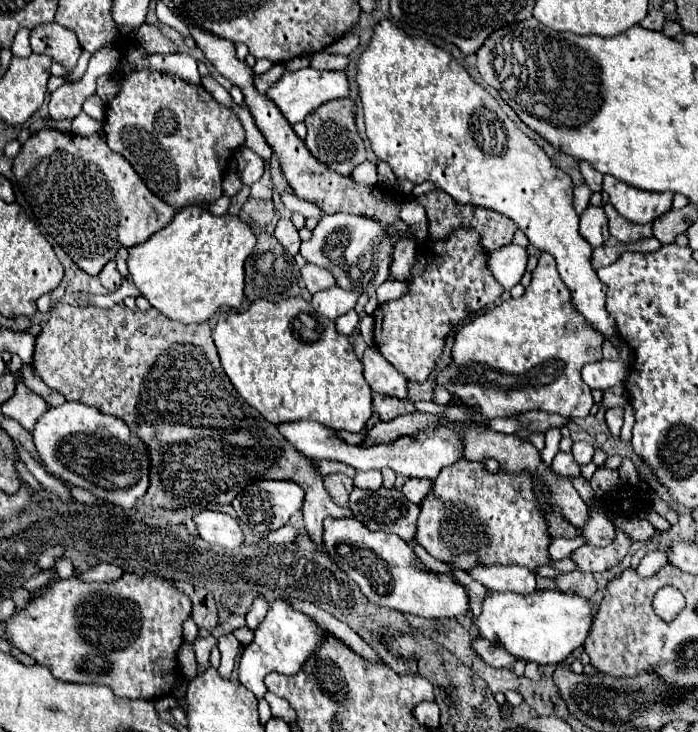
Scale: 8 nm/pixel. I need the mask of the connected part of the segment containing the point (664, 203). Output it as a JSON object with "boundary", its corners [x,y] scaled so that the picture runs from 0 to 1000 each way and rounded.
{"boundary":[[[864,240],[864,262],[872,268],[872,276],[881,287],[907,306],[927,306],[936,303],[941,295],[961,287],[964,265],[938,265],[938,262],[918,262],[901,251],[890,251],[878,240]]]}

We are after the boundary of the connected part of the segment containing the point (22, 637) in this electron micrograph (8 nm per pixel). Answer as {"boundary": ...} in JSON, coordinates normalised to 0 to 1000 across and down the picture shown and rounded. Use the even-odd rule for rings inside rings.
{"boundary":[[[176,784],[170,792],[153,798],[125,798],[113,790],[85,792],[70,801],[62,814],[24,833],[24,839],[13,844],[7,855],[16,880],[50,899],[50,904],[70,910],[76,923],[82,923],[85,929],[156,937],[168,951],[179,951],[188,956],[225,956],[231,951],[248,948],[251,937],[259,934],[254,891],[265,877],[259,855],[271,842],[271,814],[254,809],[242,795]]]}

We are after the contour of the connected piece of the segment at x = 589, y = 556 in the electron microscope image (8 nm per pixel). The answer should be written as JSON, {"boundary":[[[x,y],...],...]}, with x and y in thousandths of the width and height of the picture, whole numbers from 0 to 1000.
{"boundary":[[[881,719],[881,735],[870,749],[832,746],[818,757],[818,765],[827,770],[830,781],[867,781],[884,773],[901,754],[907,738],[887,719]]]}

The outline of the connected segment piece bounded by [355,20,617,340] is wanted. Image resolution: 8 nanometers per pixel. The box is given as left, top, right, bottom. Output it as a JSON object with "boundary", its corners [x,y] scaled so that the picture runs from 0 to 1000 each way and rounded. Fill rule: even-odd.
{"boundary":[[[549,27],[537,36],[534,55],[514,79],[509,112],[520,139],[523,175],[532,202],[543,219],[563,230],[569,243],[589,246],[592,251],[615,246],[658,279],[701,284],[732,298],[744,314],[752,317],[758,333],[775,344],[792,347],[798,372],[818,399],[818,415],[838,434],[838,440],[867,464],[884,459],[884,437],[867,421],[870,393],[855,380],[847,358],[850,339],[830,320],[830,295],[821,284],[818,243],[789,221],[766,191],[744,178],[744,172],[721,153],[715,139],[689,115],[683,115],[643,71],[615,55],[589,52],[560,30]]]}

